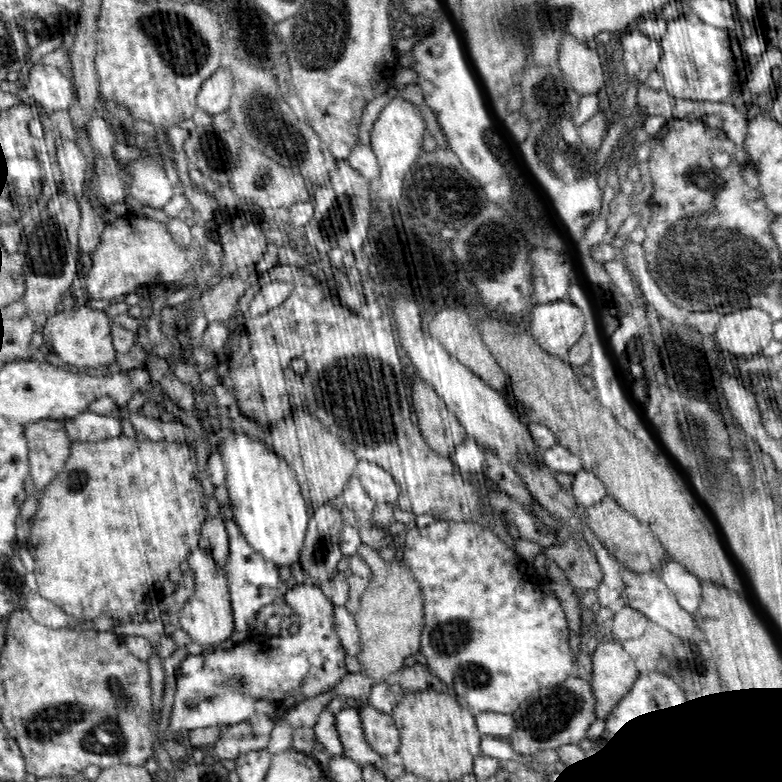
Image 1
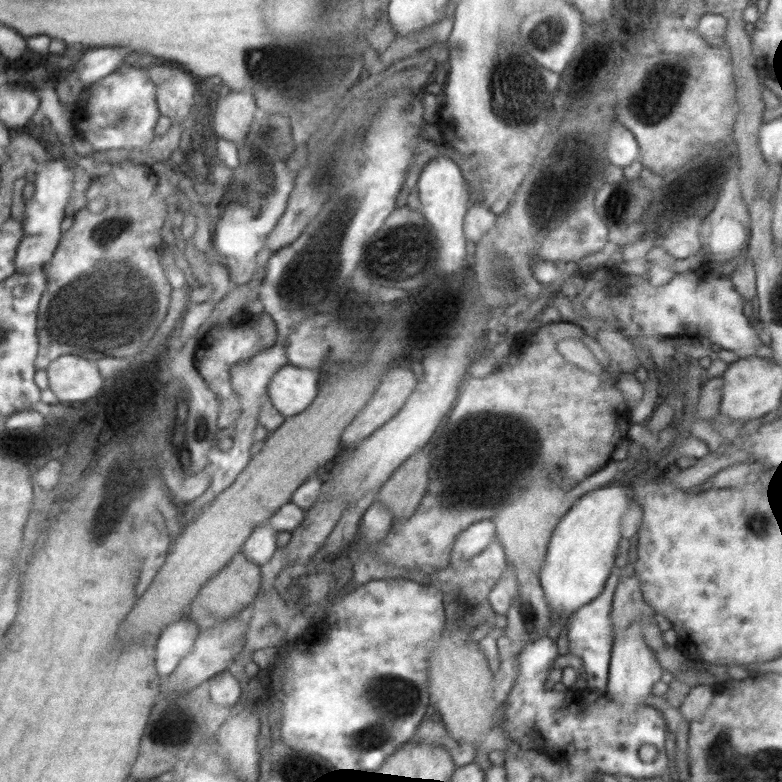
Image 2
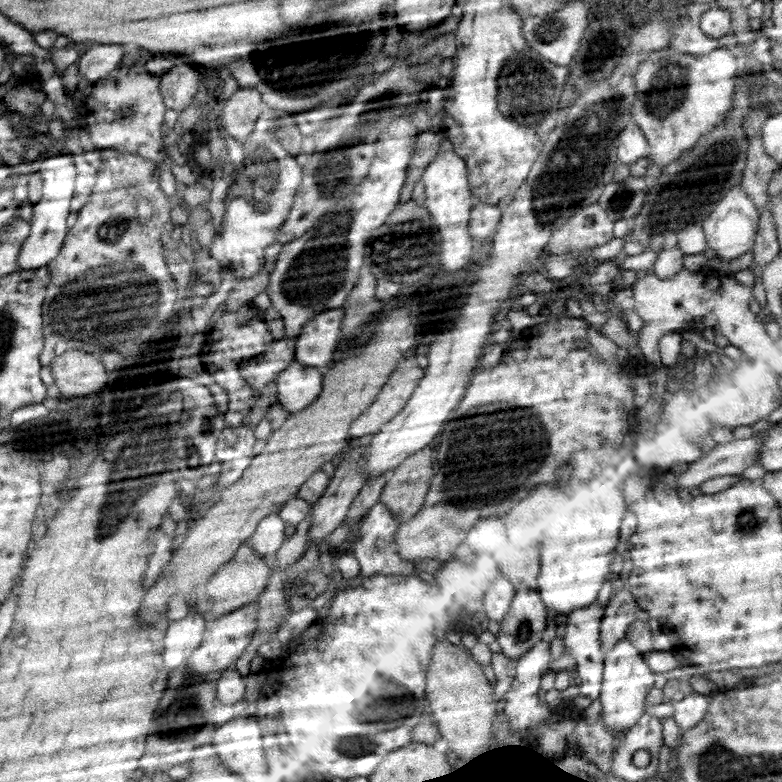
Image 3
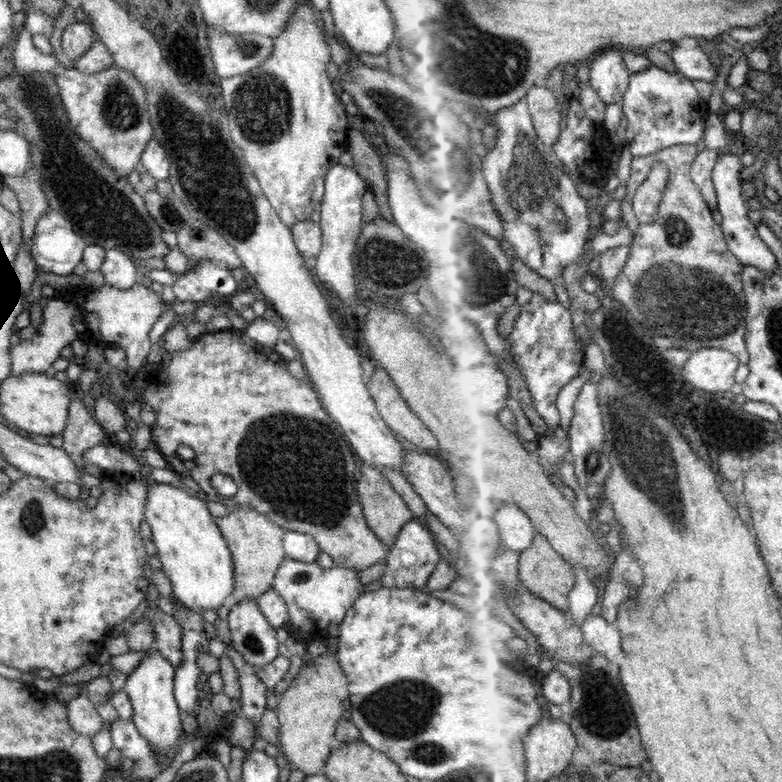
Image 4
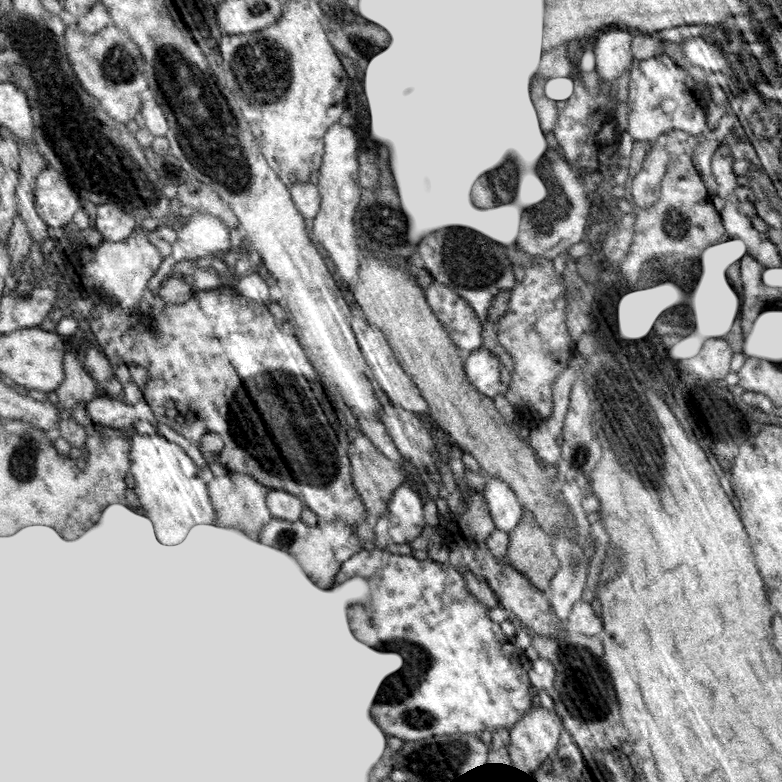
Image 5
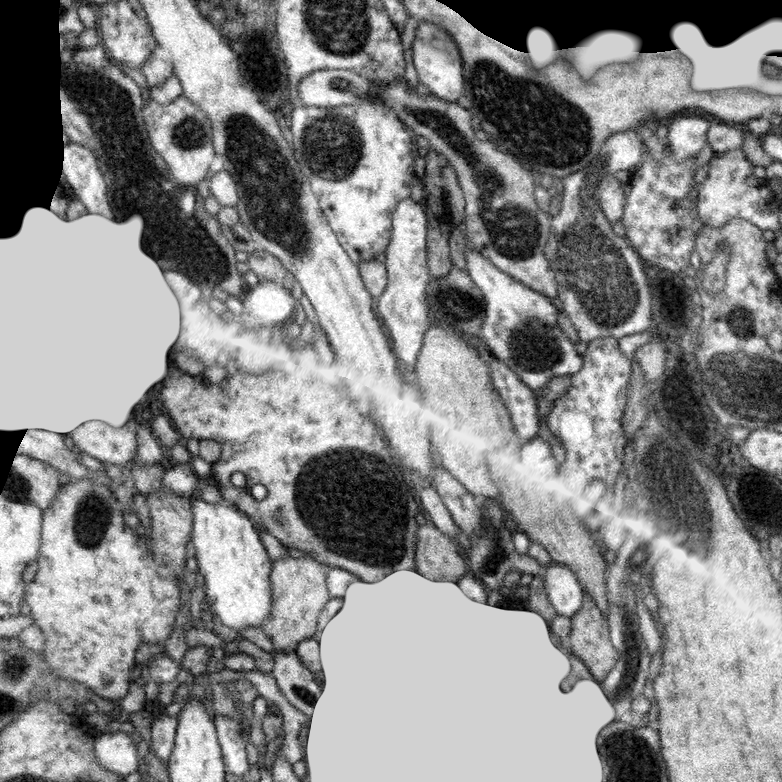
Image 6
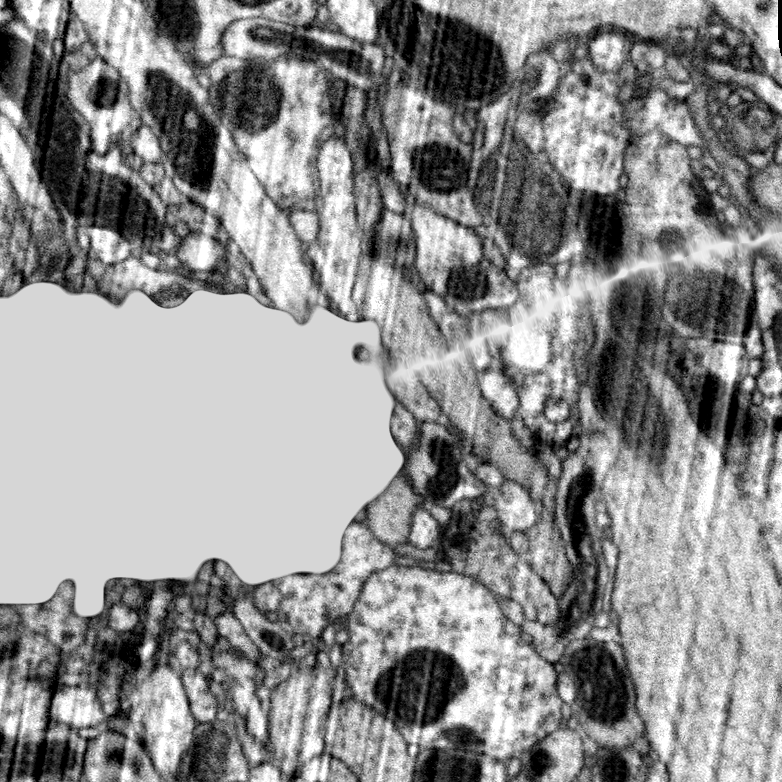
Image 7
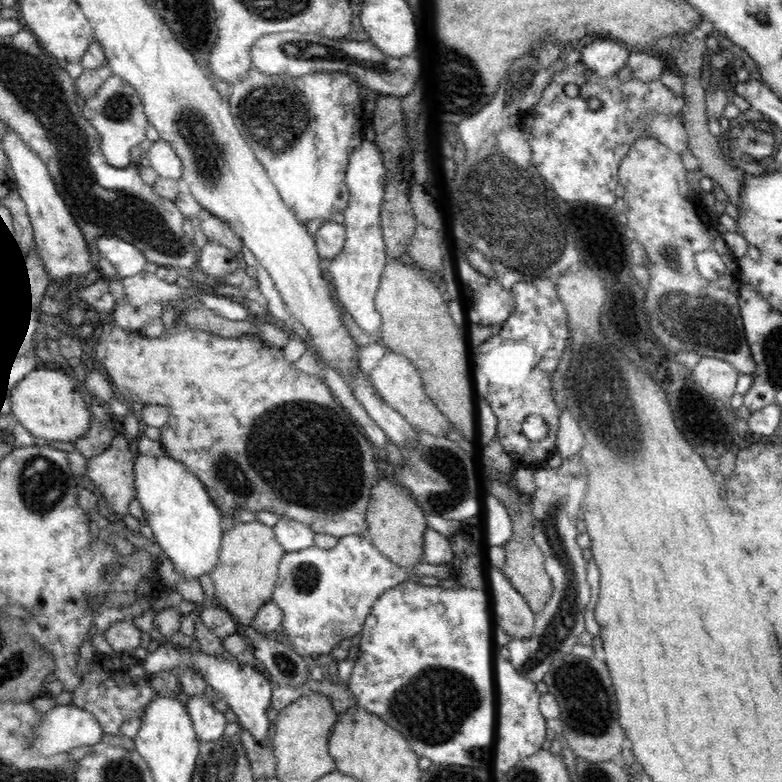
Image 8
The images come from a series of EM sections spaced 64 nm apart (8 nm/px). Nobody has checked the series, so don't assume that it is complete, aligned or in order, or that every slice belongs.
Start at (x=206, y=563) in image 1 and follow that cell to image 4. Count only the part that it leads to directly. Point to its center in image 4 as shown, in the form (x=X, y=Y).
(x=150, y=687)

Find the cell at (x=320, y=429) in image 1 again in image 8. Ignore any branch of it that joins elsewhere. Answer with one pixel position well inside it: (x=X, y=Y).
(x=245, y=579)

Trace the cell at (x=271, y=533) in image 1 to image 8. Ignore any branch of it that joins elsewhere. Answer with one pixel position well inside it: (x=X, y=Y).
(x=177, y=509)

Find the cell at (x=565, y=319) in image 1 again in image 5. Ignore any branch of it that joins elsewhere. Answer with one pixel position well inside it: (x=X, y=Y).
(x=482, y=368)

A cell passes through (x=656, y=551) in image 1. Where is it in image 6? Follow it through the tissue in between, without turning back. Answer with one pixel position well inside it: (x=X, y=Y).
(x=589, y=641)

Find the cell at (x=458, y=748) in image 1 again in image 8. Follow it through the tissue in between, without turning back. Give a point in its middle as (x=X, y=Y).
(x=362, y=745)

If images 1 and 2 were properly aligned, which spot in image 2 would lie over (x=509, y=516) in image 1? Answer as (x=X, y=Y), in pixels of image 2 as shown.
(x=338, y=575)

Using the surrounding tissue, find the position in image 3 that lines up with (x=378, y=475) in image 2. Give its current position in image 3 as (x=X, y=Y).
(x=384, y=470)

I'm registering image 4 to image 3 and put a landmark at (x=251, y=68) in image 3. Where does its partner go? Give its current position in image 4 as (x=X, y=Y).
(x=535, y=64)

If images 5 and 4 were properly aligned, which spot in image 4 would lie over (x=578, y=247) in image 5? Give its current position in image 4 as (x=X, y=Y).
(x=581, y=262)

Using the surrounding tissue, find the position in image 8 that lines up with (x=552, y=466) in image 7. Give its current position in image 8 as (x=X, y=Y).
(x=530, y=483)

